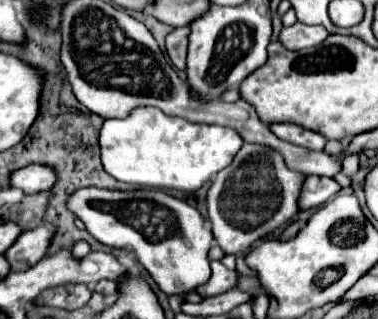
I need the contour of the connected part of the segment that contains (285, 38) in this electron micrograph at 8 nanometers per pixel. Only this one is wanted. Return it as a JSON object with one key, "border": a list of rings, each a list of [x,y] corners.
{"border":[[[293,24],[293,26],[283,26],[279,32],[279,42],[287,50],[301,50],[301,48],[311,48],[321,44],[327,38],[327,30],[321,26],[307,26],[307,24]]]}

